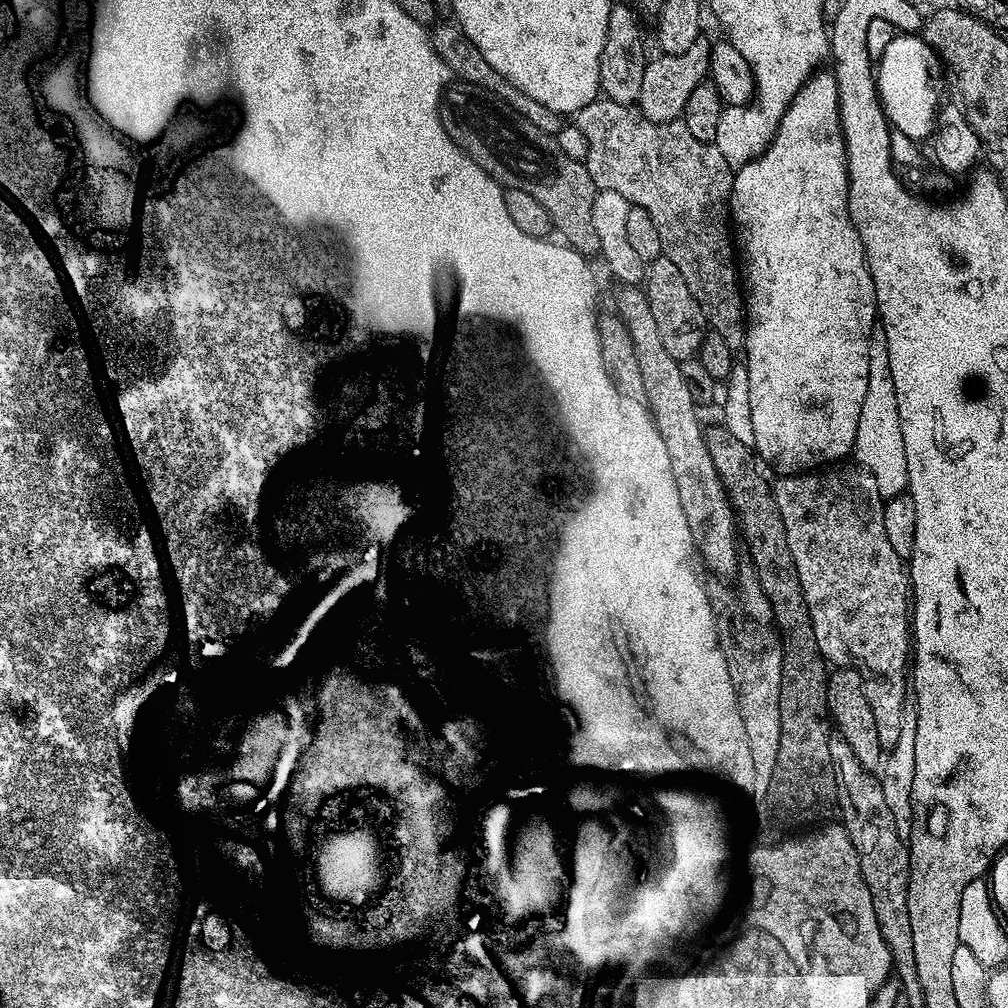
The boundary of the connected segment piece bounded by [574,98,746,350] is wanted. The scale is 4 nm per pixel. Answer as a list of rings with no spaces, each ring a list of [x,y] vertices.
[[[597,98],[591,100],[586,106],[582,106],[579,112],[575,113],[574,123],[576,127],[582,130],[582,134],[586,134],[586,142],[588,143],[586,163],[590,178],[596,183],[597,189],[605,188],[622,194],[622,198],[626,198],[629,204],[646,210],[646,214],[650,214],[650,218],[654,218],[654,226],[658,226],[658,238],[662,238],[662,255],[670,258],[670,262],[674,262],[674,266],[678,266],[682,278],[686,278],[686,286],[690,286],[690,294],[694,294],[698,306],[702,306],[702,314],[707,327],[718,333],[726,341],[726,346],[730,346],[734,350],[743,349],[746,335],[746,300],[742,295],[741,277],[740,280],[736,277],[736,256],[732,253],[732,240],[728,237],[734,169],[726,162],[726,158],[722,158],[722,150],[718,150],[715,143],[698,142],[698,138],[694,138],[694,134],[690,134],[690,130],[686,130],[683,119],[662,122],[661,124],[650,122],[635,107],[619,104],[607,98]]]

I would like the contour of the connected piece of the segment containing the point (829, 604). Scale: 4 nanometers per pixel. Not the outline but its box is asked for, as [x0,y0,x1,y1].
[774,466,910,750]

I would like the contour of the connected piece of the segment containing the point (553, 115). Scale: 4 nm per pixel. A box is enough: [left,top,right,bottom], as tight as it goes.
[431,23,562,134]

